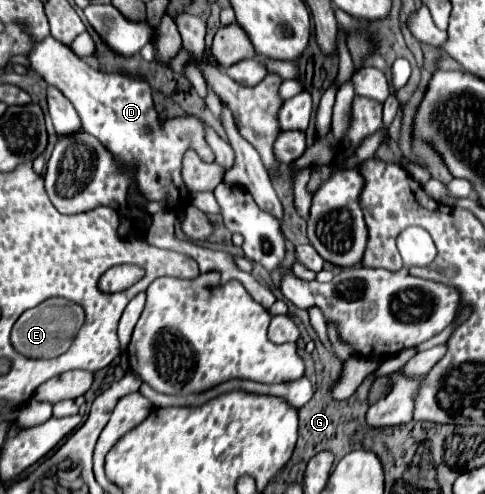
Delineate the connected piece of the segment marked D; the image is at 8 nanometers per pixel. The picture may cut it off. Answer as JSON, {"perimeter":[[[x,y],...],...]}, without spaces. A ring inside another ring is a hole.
{"perimeter":[[[53,36],[35,42],[27,58],[33,72],[37,72],[47,84],[59,88],[69,98],[87,132],[99,138],[101,144],[107,146],[113,156],[117,156],[117,160],[137,164],[135,182],[147,200],[161,200],[169,196],[171,208],[181,208],[187,204],[187,188],[181,180],[183,150],[193,148],[197,154],[201,154],[203,162],[215,160],[195,116],[161,122],[153,104],[151,86],[147,82],[93,70],[79,56],[75,56],[69,46],[59,44]]]}

